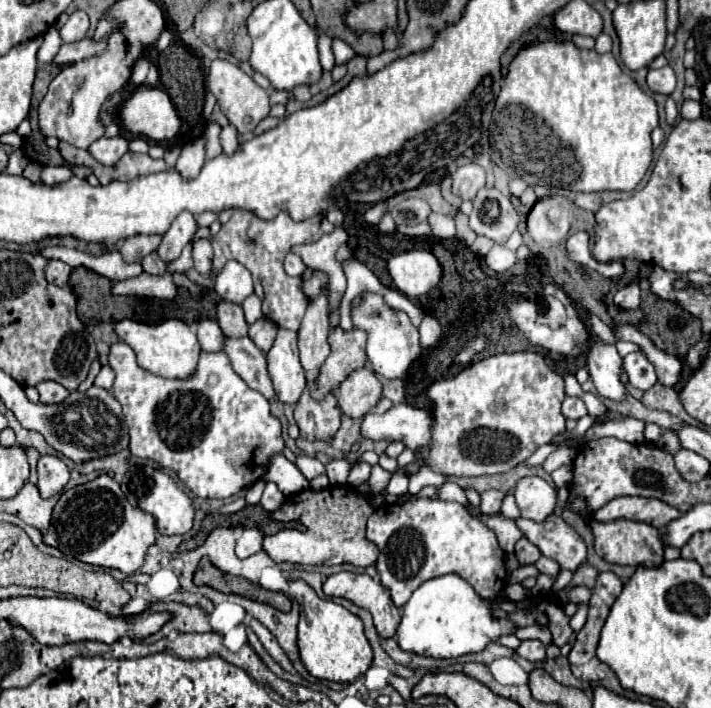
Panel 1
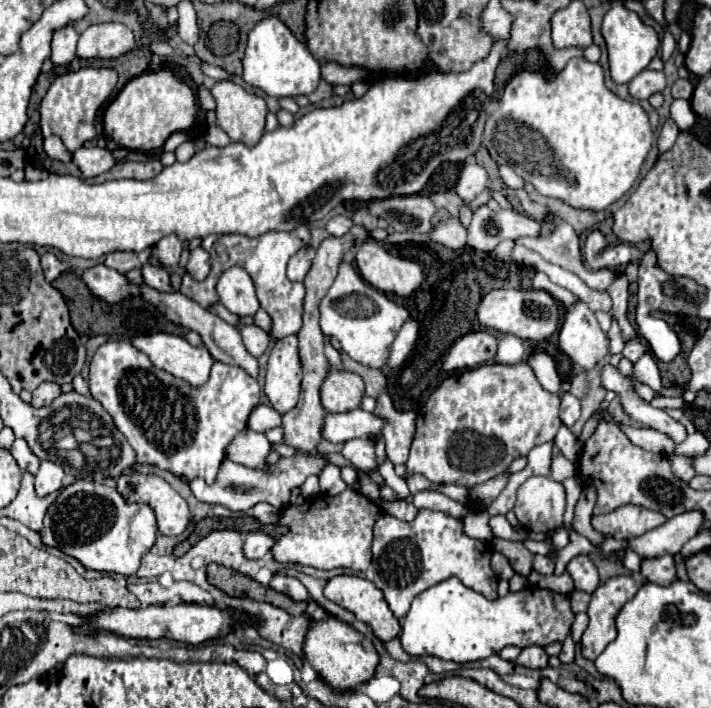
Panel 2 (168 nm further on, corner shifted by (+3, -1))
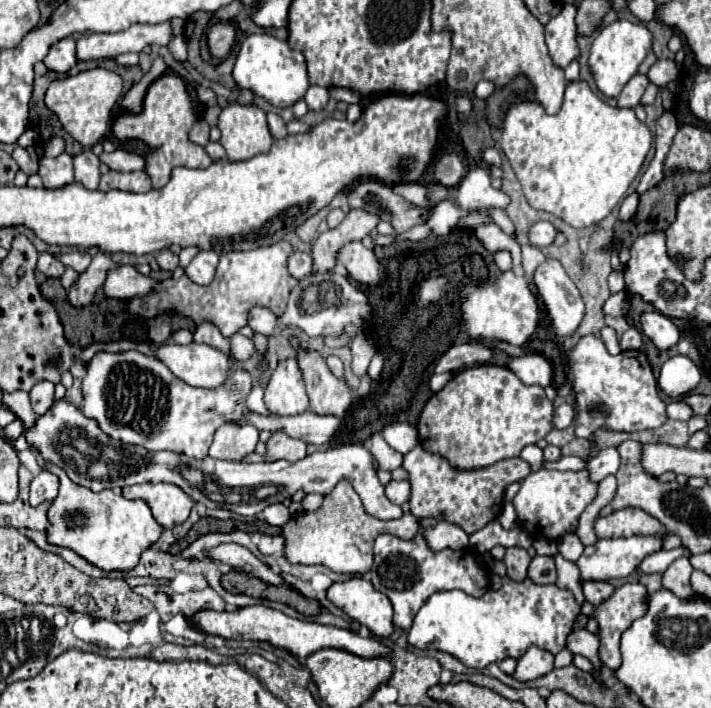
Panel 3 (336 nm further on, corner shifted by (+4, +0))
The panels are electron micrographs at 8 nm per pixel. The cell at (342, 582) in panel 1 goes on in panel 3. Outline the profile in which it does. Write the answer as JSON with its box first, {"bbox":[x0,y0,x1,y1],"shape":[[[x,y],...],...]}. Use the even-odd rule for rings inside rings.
{"bbox":[327,577,393,639],"shape":[[[353,577],[333,583],[327,591],[327,599],[351,619],[365,625],[373,635],[385,639],[393,633],[393,605],[387,595],[373,589],[371,581]]]}

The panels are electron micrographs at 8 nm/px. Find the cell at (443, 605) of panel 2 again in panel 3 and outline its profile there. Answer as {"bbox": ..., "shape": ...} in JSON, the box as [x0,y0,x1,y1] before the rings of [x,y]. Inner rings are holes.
{"bbox":[407,577,581,671],"shape":[[[503,577],[501,589],[487,591],[479,599],[463,591],[441,591],[431,595],[413,619],[407,639],[417,649],[451,653],[467,667],[481,671],[489,663],[499,663],[507,657],[519,659],[531,645],[557,655],[565,647],[579,611],[581,609],[569,589],[535,585],[531,579],[517,583]]]}

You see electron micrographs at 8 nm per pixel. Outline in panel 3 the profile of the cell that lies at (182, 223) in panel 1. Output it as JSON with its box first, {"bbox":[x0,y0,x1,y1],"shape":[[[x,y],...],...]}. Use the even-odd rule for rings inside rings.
{"bbox":[157,249,179,271],"shape":[[[167,249],[167,251],[157,253],[157,263],[159,263],[159,267],[163,267],[163,269],[167,269],[167,271],[173,271],[173,267],[179,265],[179,257]]]}

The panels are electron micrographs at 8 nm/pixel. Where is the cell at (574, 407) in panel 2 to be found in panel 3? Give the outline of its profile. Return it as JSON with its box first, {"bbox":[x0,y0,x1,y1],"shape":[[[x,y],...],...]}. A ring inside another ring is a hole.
{"bbox":[553,403,575,429],"shape":[[[561,403],[557,409],[555,409],[555,417],[553,417],[553,425],[557,429],[567,429],[575,419],[575,409],[571,403]]]}

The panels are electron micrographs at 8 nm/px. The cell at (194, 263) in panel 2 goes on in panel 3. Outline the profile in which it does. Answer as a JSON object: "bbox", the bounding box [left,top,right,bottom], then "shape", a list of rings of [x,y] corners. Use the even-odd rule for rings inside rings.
{"bbox":[185,251,219,285],"shape":[[[199,251],[189,267],[185,269],[187,277],[197,283],[197,285],[209,285],[213,281],[213,275],[215,275],[215,267],[219,263],[219,255],[215,251]]]}

